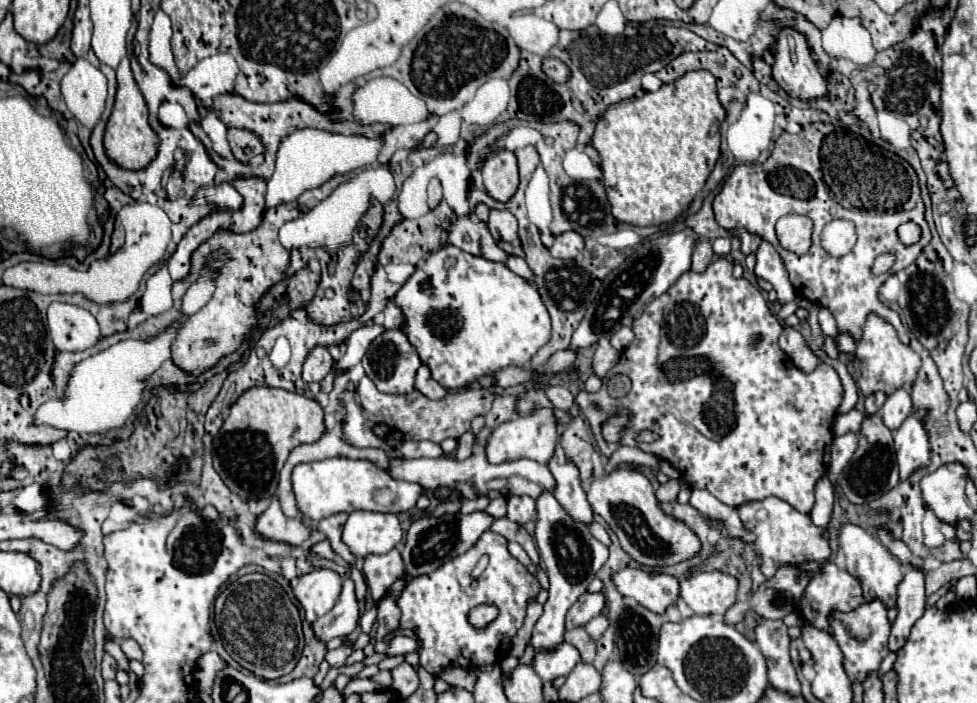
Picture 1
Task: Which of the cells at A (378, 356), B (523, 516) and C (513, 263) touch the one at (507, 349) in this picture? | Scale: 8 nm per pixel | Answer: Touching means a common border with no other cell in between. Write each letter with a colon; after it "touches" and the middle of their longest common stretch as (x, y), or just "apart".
A: touches (412, 345)
B: apart
C: touches (517, 274)

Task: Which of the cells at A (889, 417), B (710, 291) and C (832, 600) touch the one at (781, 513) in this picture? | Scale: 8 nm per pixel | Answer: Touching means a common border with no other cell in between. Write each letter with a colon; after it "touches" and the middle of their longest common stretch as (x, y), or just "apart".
A: apart
B: touches (778, 498)
C: touches (820, 569)

